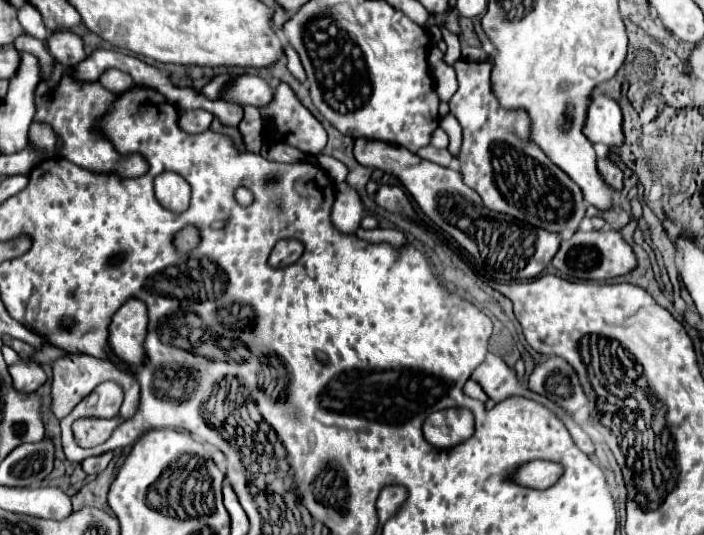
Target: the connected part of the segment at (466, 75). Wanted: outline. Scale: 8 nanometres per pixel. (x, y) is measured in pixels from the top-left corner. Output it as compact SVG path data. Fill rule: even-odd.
M457 60L453 64L459 80L459 90L449 100L451 114L459 120L463 128L463 146L459 152L461 162L461 174L469 188L473 188L481 198L483 204L495 212L511 214L519 220L525 220L537 228L545 228L549 232L561 232L561 230L577 230L581 218L585 216L587 204L583 200L583 194L579 186L529 140L529 120L525 112L509 112L503 110L495 96L491 94L489 74L491 74L491 62L467 62Z

